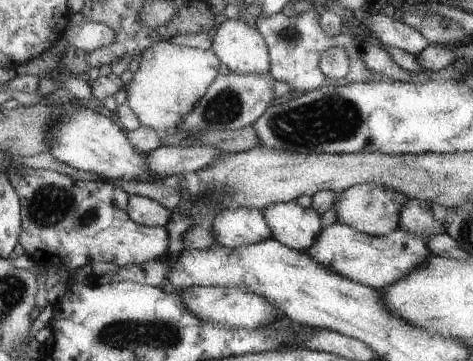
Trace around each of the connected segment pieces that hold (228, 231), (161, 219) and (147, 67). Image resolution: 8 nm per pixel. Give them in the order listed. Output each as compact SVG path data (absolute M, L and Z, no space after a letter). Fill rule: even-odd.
M248 207L224 209L212 220L211 233L220 246L235 249L271 237L262 211Z
M129 195L126 210L130 220L151 227L165 227L171 215L158 201L140 195Z
M171 41L154 43L141 54L138 70L134 72L132 80L123 86L127 92L125 103L134 112L141 126L150 127L163 135L175 129L182 122L182 118L194 110L198 99L206 94L210 83L219 75L218 69L221 64L222 61L211 48L185 47Z

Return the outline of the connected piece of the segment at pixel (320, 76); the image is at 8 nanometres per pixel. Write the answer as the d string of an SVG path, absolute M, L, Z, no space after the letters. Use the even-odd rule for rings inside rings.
M313 8L296 17L285 16L280 11L273 15L257 18L255 27L264 37L269 48L269 74L277 82L284 81L290 84L293 91L298 90L307 93L321 86L344 86L350 83L379 80L379 76L368 70L360 58L362 47L357 35L351 32L342 32L336 37L329 37L322 30L319 23L319 15L320 11ZM330 47L340 47L348 53L350 64L348 74L345 77L331 79L321 71L319 67L320 55Z

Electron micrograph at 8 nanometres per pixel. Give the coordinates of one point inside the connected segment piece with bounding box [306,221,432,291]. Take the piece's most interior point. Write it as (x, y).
(375, 262)

